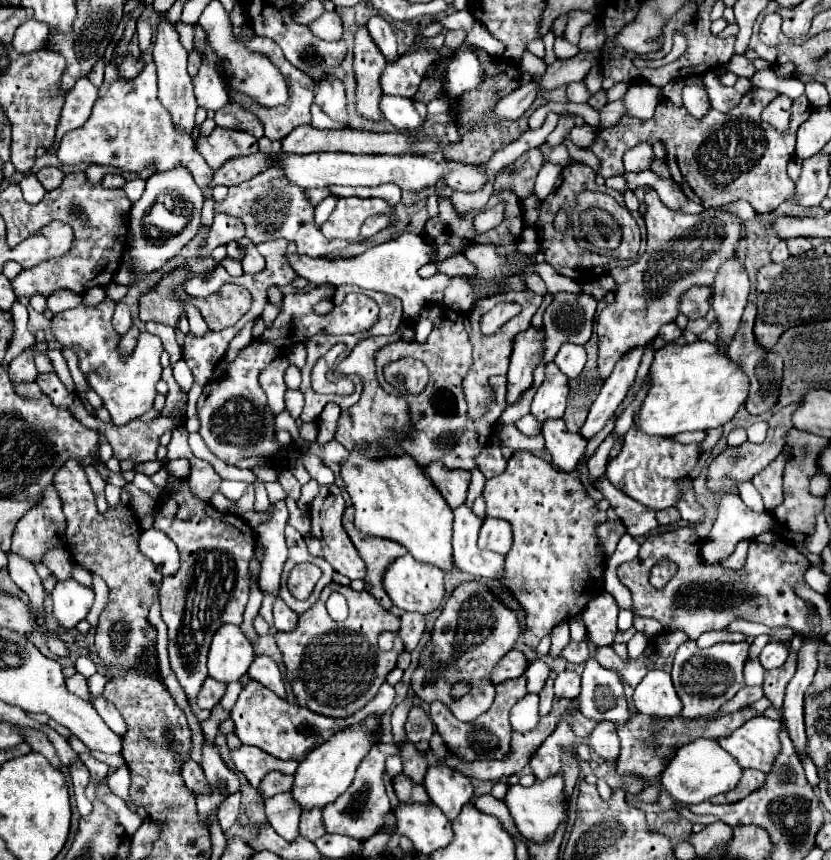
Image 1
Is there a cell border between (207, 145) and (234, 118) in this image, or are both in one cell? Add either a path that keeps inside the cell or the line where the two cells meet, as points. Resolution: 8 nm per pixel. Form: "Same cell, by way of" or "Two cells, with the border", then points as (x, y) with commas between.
Two cells, with the border (217, 128), (222, 127), (231, 128), (232, 130), (243, 130), (244, 132), (247, 132), (248, 134), (255, 136), (257, 139)

